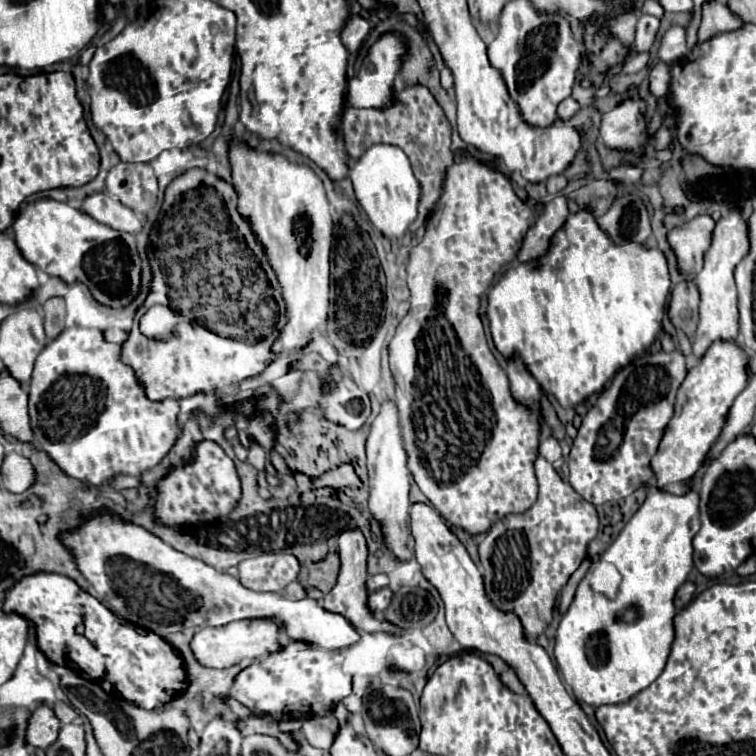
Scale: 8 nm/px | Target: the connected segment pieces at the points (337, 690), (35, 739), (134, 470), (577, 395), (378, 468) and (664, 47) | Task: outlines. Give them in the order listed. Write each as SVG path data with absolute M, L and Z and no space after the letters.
M290 642L284 650L266 656L264 666L244 668L230 690L230 696L240 700L250 710L260 710L270 714L276 722L282 718L308 718L324 716L350 694L350 676L342 672L342 652L338 650L318 650L304 642Z
M46 704L38 706L28 718L26 744L34 748L50 746L50 742L54 742L54 738L58 736L58 726L60 726L60 720L54 716L52 708Z
M64 328L48 342L36 358L28 382L28 396L36 444L48 452L68 476L86 480L94 486L104 484L114 474L140 476L144 470L154 468L176 442L178 402L150 402L146 394L142 394L142 386L138 386L134 370L120 360L120 344L106 342L96 328Z
M580 210L554 234L548 254L528 264L516 264L498 280L488 292L486 314L490 318L494 344L504 358L518 352L544 392L554 394L564 408L570 408L594 392L600 392L622 366L648 350L660 330L668 292L670 276L660 250L638 244L614 246L614 242L602 234L596 218Z
M394 402L382 404L378 418L372 424L368 442L366 442L366 456L368 456L368 476L370 476L370 498L368 508L370 514L380 524L386 548L402 562L412 560L412 552L408 548L408 512L410 512L410 472L406 470L406 452L402 450L402 436L400 436L400 422Z
M672 26L660 44L660 60L666 64L674 64L688 52L686 48L686 28L684 26Z

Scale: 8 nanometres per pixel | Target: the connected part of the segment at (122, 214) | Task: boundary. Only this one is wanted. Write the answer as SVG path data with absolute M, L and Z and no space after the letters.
M106 192L86 196L80 202L80 210L114 230L122 230L122 232L130 232L130 234L142 230L142 222L134 214L134 210L130 210L128 206L118 202L118 198L106 194Z

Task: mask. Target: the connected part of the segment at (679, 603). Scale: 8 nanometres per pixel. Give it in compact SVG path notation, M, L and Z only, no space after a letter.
M686 582L686 584L676 592L676 598L674 598L676 610L682 610L682 606L686 606L692 596L694 596L694 586L692 586L690 582Z

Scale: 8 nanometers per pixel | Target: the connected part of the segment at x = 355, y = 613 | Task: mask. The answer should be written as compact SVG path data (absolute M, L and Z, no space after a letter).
M348 528L348 530L342 532L342 538L338 538L338 554L340 554L342 570L340 570L336 586L324 596L322 608L328 610L328 612L342 614L358 630L364 630L364 632L392 632L394 626L390 626L390 622L380 620L374 614L370 614L370 608L366 606L366 598L368 598L368 590L366 590L368 546L366 546L366 538L360 532L360 528Z

